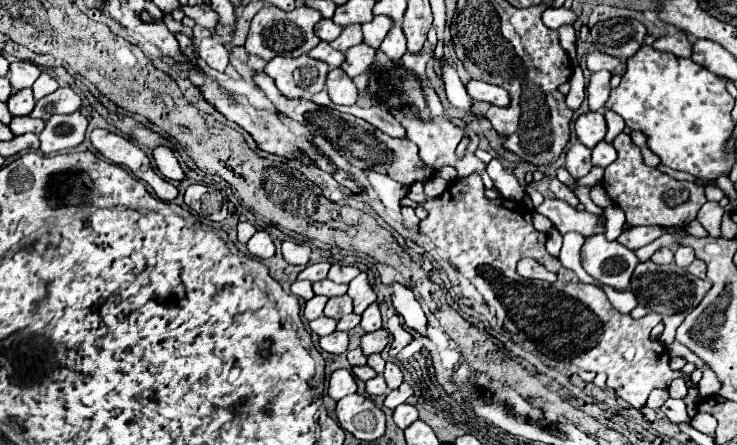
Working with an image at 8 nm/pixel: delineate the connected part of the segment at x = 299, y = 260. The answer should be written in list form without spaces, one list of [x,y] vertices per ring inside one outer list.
[[[283,241],[281,245],[281,253],[283,253],[283,259],[291,265],[307,265],[309,263],[309,255],[311,255],[311,249],[307,245],[299,245],[295,241]]]

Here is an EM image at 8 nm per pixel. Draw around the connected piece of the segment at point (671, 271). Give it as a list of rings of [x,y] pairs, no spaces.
[[[653,261],[639,263],[633,273],[633,279],[631,279],[631,291],[637,295],[639,305],[649,307],[651,311],[663,313],[663,315],[693,311],[701,303],[701,299],[705,297],[705,293],[709,289],[711,289],[709,281],[703,281],[695,275],[689,275],[685,269],[677,267],[675,263],[671,263],[671,265],[657,265]]]

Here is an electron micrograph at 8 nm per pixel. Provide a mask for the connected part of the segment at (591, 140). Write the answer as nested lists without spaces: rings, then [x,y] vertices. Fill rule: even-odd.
[[[591,111],[591,113],[581,115],[575,121],[575,133],[583,145],[593,149],[599,141],[605,139],[605,133],[607,133],[607,123],[605,123],[603,111]]]

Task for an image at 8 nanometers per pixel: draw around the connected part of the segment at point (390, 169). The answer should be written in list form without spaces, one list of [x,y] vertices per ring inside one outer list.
[[[255,71],[253,73],[253,81],[257,83],[257,87],[267,95],[267,99],[275,105],[277,113],[287,115],[299,123],[303,123],[313,135],[321,135],[323,139],[327,139],[333,149],[337,149],[339,155],[343,155],[343,159],[347,159],[351,165],[359,167],[359,169],[375,169],[377,173],[389,175],[391,179],[403,183],[403,185],[413,185],[415,181],[429,181],[433,177],[433,169],[427,167],[421,157],[419,157],[419,149],[415,143],[411,143],[405,137],[389,137],[383,131],[375,129],[373,125],[369,125],[363,119],[357,119],[353,115],[345,115],[339,113],[335,109],[329,107],[319,107],[313,101],[307,99],[287,99],[285,95],[281,95],[281,91],[275,87],[275,81],[265,75],[263,71]]]

